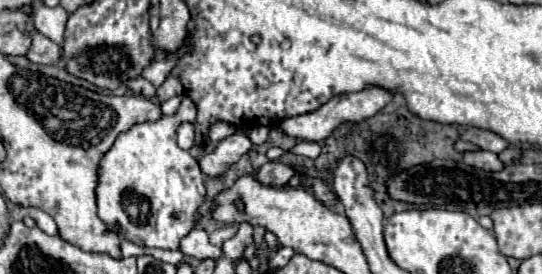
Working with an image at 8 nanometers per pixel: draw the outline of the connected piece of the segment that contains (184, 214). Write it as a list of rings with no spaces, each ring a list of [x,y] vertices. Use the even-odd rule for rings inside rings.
[[[186,96],[176,114],[158,122],[136,124],[120,134],[102,158],[96,188],[98,216],[104,224],[116,224],[122,240],[148,248],[178,250],[180,240],[196,226],[196,214],[206,196],[204,174],[196,158],[176,144],[178,126],[192,120],[196,120],[196,104]]]

